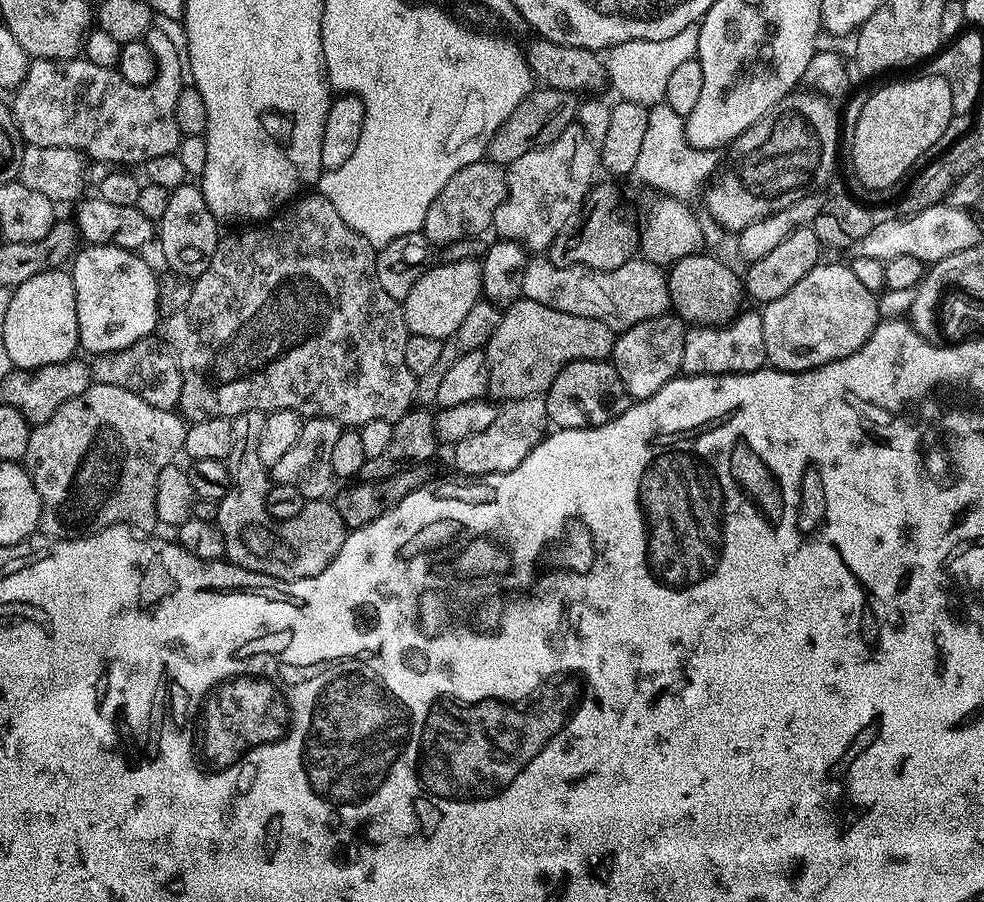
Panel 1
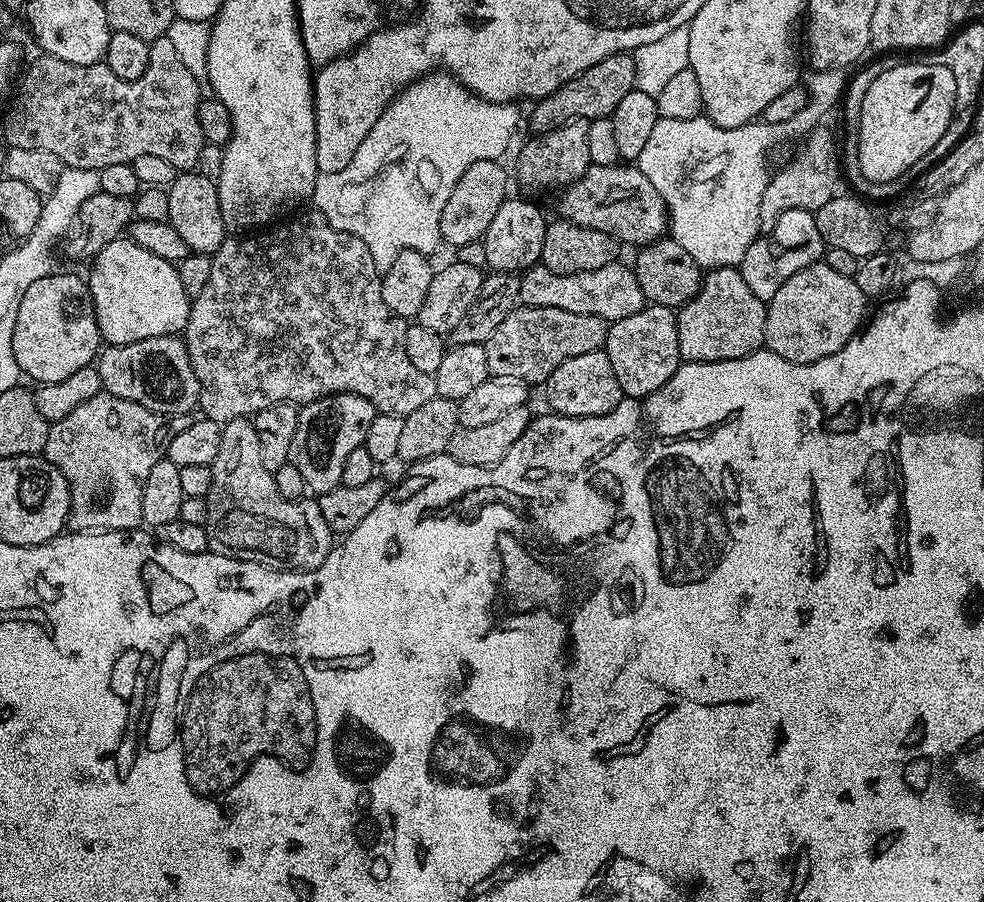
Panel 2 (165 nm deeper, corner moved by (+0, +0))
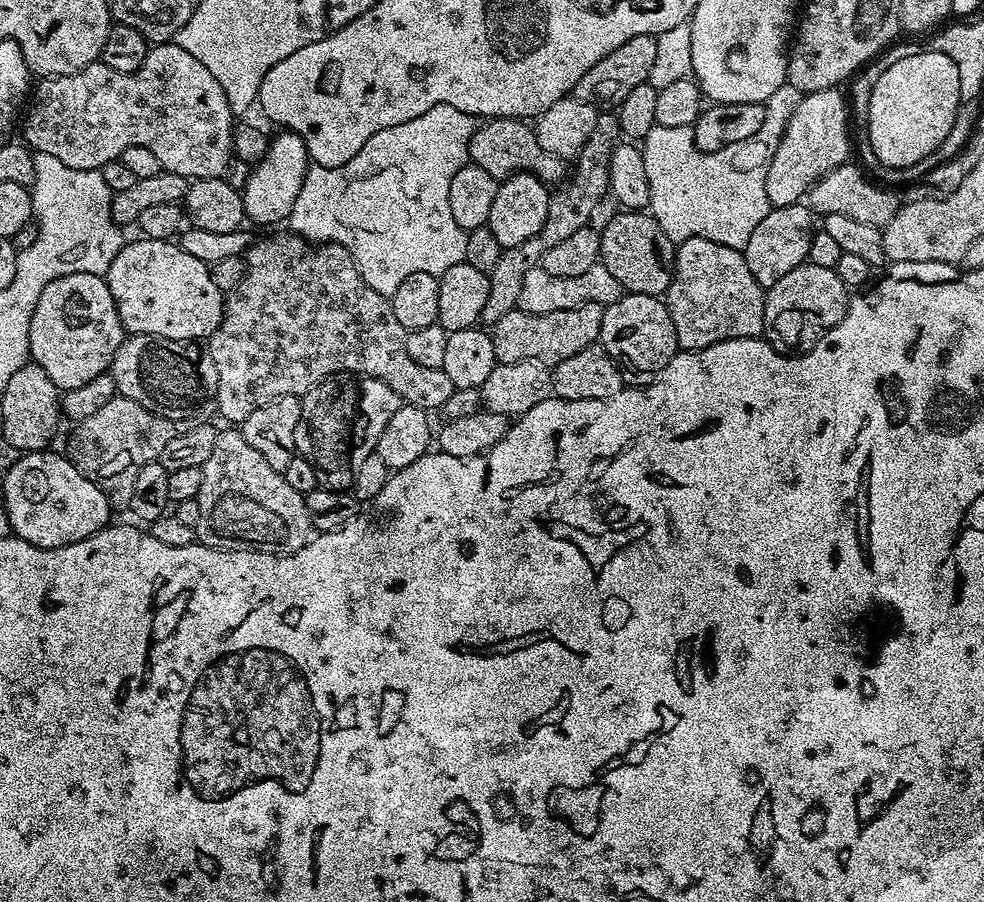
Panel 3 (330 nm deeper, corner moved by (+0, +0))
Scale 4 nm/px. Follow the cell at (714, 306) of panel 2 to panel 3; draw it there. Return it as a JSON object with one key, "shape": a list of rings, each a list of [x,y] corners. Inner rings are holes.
{"shape":[[[690,238],[689,240],[679,241],[676,249],[676,268],[672,271],[672,281],[666,293],[666,303],[668,306],[668,313],[670,314],[670,322],[674,322],[676,343],[683,351],[693,352],[694,350],[702,350],[706,346],[714,346],[718,342],[726,342],[727,340],[750,340],[759,337],[764,331],[765,295],[766,290],[750,272],[750,268],[747,265],[746,258],[741,249],[722,246],[718,242],[710,242],[710,238]]]}

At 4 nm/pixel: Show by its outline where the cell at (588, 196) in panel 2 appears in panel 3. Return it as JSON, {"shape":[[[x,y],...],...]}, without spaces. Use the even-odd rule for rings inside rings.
{"shape":[[[492,118],[481,123],[468,143],[468,160],[482,166],[482,170],[486,170],[486,174],[490,174],[497,182],[516,172],[528,172],[543,184],[559,186],[570,172],[569,161],[563,156],[550,154],[550,150],[542,150],[535,127],[520,118]]]}

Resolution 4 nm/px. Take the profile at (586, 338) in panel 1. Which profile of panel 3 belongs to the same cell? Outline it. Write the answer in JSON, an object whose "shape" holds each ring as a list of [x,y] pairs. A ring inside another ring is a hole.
{"shape":[[[583,304],[570,310],[554,310],[550,314],[530,314],[519,310],[506,314],[506,318],[490,328],[497,361],[509,364],[537,360],[549,366],[560,364],[578,354],[578,350],[586,350],[599,341],[604,310],[603,304]]]}

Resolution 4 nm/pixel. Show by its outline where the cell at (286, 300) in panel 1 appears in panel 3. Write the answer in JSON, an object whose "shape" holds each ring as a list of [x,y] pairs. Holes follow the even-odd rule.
{"shape":[[[291,230],[283,231],[278,233],[277,236],[264,236],[261,240],[253,239],[249,243],[248,250],[243,255],[244,277],[242,282],[238,282],[236,289],[227,293],[222,322],[206,340],[206,351],[214,358],[214,366],[218,370],[218,378],[220,379],[214,404],[220,407],[221,414],[228,419],[228,422],[239,426],[244,423],[246,418],[250,418],[250,414],[254,414],[254,410],[258,410],[258,406],[266,406],[266,402],[274,402],[274,398],[282,398],[283,396],[303,398],[311,388],[318,386],[329,376],[341,374],[378,378],[382,382],[386,382],[386,386],[390,386],[390,390],[394,390],[394,394],[398,394],[403,403],[413,404],[425,410],[443,409],[446,398],[450,398],[450,394],[456,389],[454,382],[450,382],[450,378],[446,378],[446,374],[440,368],[423,368],[418,366],[418,362],[414,362],[414,358],[410,358],[410,353],[406,350],[408,332],[402,326],[402,322],[398,322],[398,318],[394,318],[391,299],[378,294],[378,290],[374,290],[365,282],[360,273],[360,268],[356,265],[356,259],[350,254],[350,250],[346,250],[340,244],[309,242]]]}

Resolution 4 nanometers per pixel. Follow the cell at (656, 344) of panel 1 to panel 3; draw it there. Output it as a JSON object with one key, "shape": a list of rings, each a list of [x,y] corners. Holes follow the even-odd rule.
{"shape":[[[637,292],[627,293],[618,298],[618,302],[605,307],[598,343],[604,347],[606,354],[610,354],[628,386],[643,386],[655,382],[678,351],[674,322],[670,322],[667,303],[659,296]]]}

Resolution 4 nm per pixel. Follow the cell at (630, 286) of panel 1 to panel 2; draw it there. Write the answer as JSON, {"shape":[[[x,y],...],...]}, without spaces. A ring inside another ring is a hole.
{"shape":[[[613,262],[601,266],[599,270],[586,270],[578,274],[554,274],[554,270],[538,263],[520,276],[520,304],[534,306],[554,306],[558,310],[570,310],[570,314],[594,314],[606,321],[630,318],[630,314],[638,314],[646,306],[642,286],[638,286],[638,278],[631,267],[621,262]]]}

